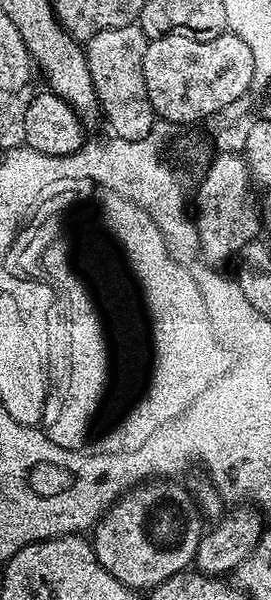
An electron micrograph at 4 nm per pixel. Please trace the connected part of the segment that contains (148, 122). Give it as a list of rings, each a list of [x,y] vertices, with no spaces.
[[[109,27],[96,37],[85,40],[87,67],[95,86],[100,115],[110,126],[109,134],[115,139],[140,141],[155,130],[156,116],[144,85],[144,53],[147,45],[146,34],[141,27]]]

